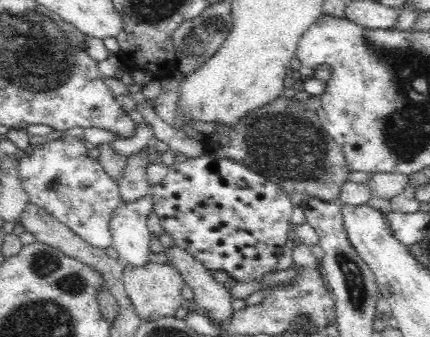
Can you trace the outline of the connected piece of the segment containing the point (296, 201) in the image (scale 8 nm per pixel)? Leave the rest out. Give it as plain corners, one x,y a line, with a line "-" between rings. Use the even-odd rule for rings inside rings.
281,94
238,117
238,123
214,123
214,129
213,133
202,134
204,153
238,161
262,174
279,185
296,207
308,197
336,201
342,184
352,172
342,147
328,135
318,114
308,109
304,100

